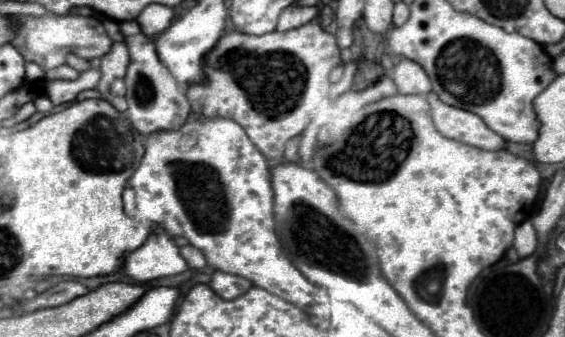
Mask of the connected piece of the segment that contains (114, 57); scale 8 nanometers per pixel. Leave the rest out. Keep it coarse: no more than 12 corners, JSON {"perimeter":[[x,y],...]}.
{"perimeter":[[113,43],[101,57],[97,91],[107,95],[113,79],[125,77],[129,51],[125,43]]}

